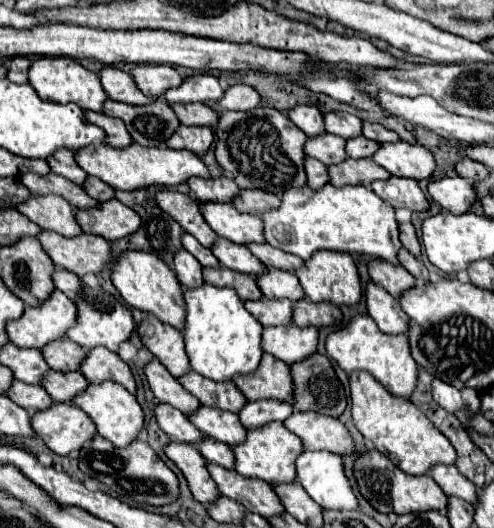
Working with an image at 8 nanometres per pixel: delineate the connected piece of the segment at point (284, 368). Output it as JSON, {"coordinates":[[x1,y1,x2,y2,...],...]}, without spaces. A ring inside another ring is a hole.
{"coordinates":[[266,352,262,356,260,368,256,368,252,376,236,376,232,382,248,400,272,398,290,402,292,398,292,376,288,364,274,360,274,356,268,356]]}

